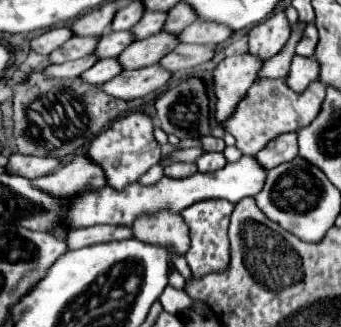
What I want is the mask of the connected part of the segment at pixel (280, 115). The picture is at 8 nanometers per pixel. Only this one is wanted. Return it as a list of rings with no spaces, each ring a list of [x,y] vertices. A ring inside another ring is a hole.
[[[285,78],[255,80],[253,86],[247,90],[247,96],[237,104],[235,112],[231,114],[231,120],[227,120],[223,124],[223,128],[235,136],[235,140],[237,140],[235,146],[243,154],[257,154],[259,150],[265,148],[265,144],[269,140],[277,138],[279,134],[295,132],[295,130],[305,128],[307,124],[311,124],[311,120],[315,120],[315,116],[319,114],[319,108],[323,104],[323,100],[325,100],[325,86],[319,84],[319,80],[315,80],[301,94],[293,92],[285,84]]]

